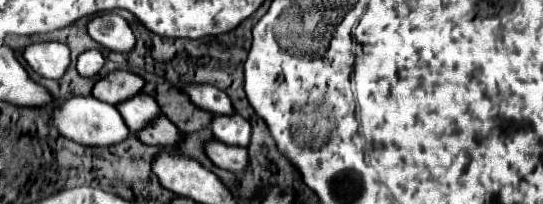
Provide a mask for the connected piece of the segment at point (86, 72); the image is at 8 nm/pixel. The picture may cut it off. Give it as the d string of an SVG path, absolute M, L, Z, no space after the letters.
M92 48L92 50L86 50L82 52L82 56L78 56L78 72L82 76L94 76L100 72L100 68L104 66L104 56L100 50Z

